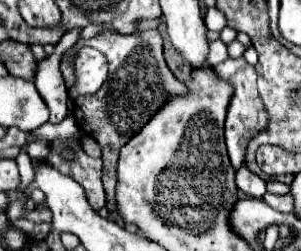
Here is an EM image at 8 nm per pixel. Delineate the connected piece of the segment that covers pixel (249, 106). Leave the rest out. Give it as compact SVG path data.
M243 57L241 59L227 59L223 63L219 63L217 67L213 67L215 73L219 73L221 79L229 81L235 89L233 97L231 97L231 105L227 111L227 121L225 121L225 143L227 143L227 153L229 153L229 161L233 165L233 169L239 169L243 159L245 159L245 149L247 143L261 131L267 129L269 125L269 117L267 117L267 109L263 105L263 101L259 99L257 93L257 73L255 67L249 65Z

